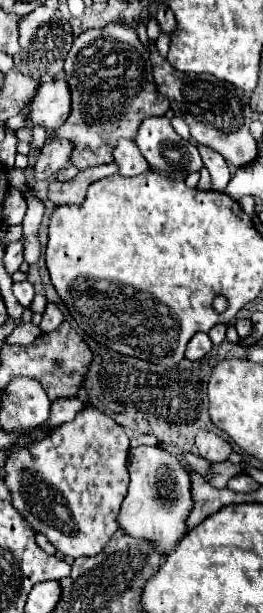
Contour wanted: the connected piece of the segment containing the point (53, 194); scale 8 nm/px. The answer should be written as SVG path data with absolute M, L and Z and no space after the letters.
M107 163L107 165L99 165L99 167L91 167L85 171L79 171L73 179L69 181L51 181L49 189L47 189L47 197L51 203L55 205L69 205L69 203L83 203L85 199L85 191L89 187L89 183L107 177L107 175L115 175L117 173L117 165L115 163Z

